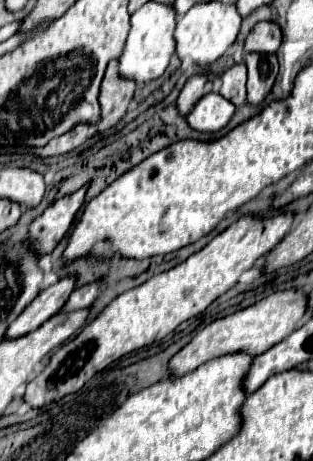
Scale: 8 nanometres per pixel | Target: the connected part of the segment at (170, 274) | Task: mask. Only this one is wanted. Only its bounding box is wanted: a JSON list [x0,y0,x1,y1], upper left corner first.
[23,211,293,409]

